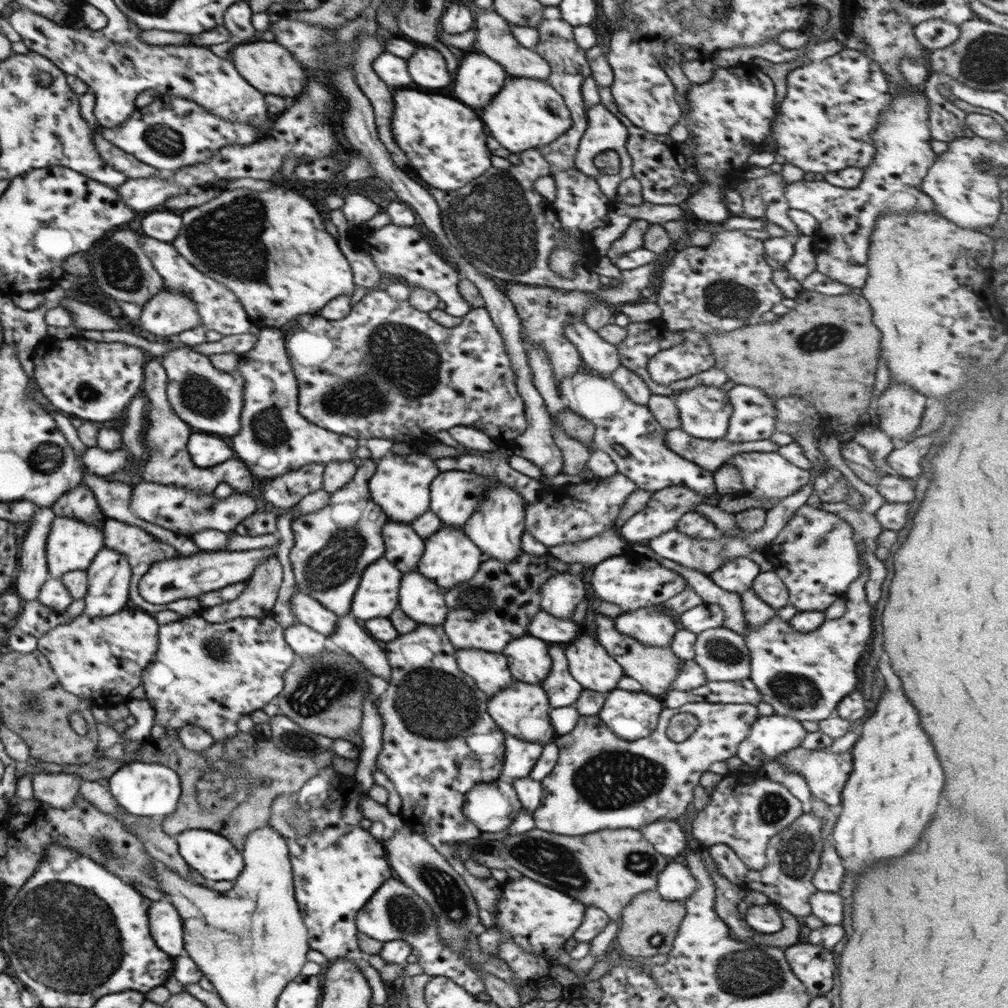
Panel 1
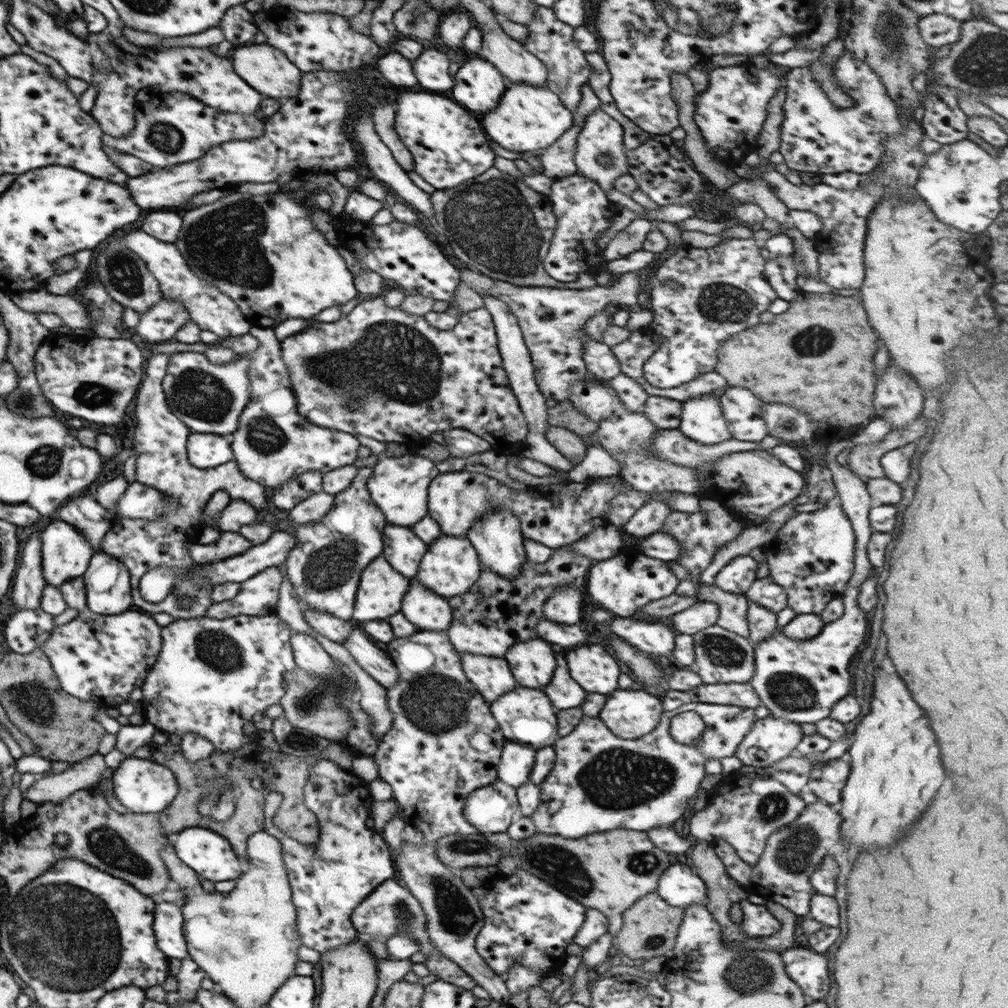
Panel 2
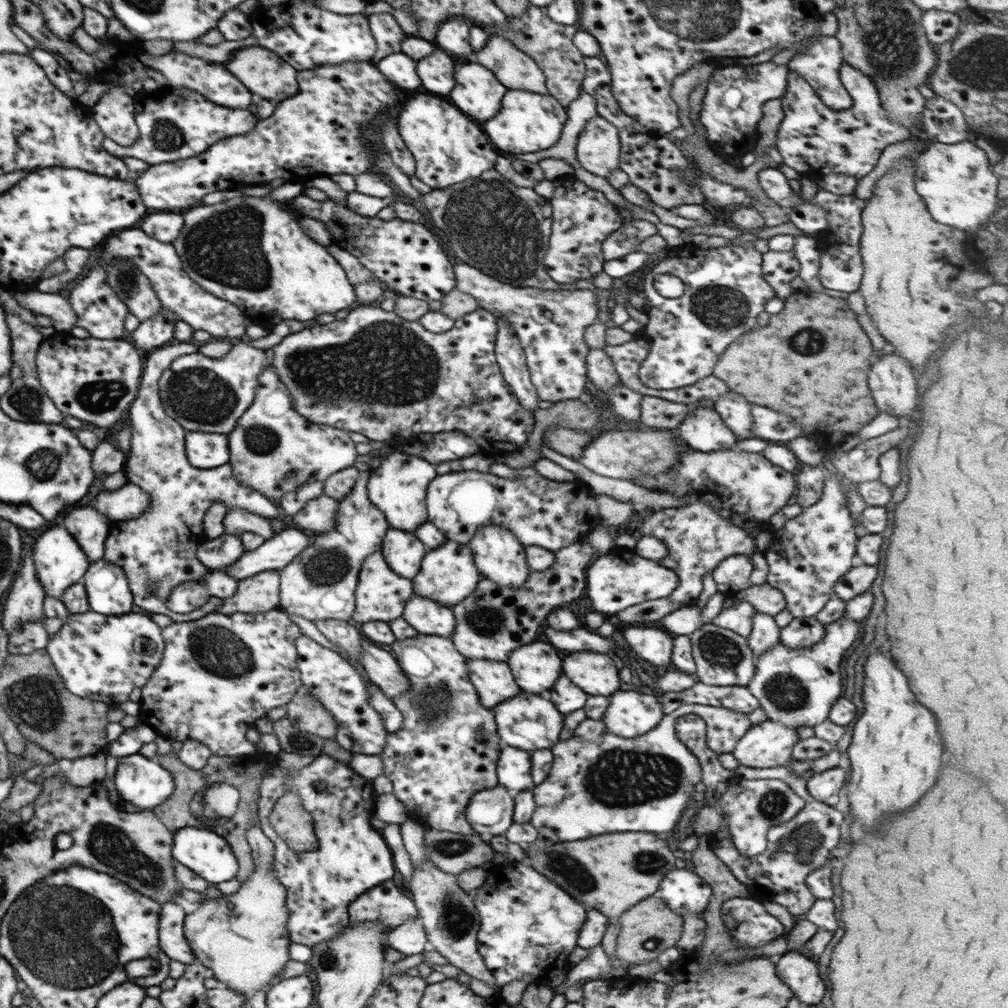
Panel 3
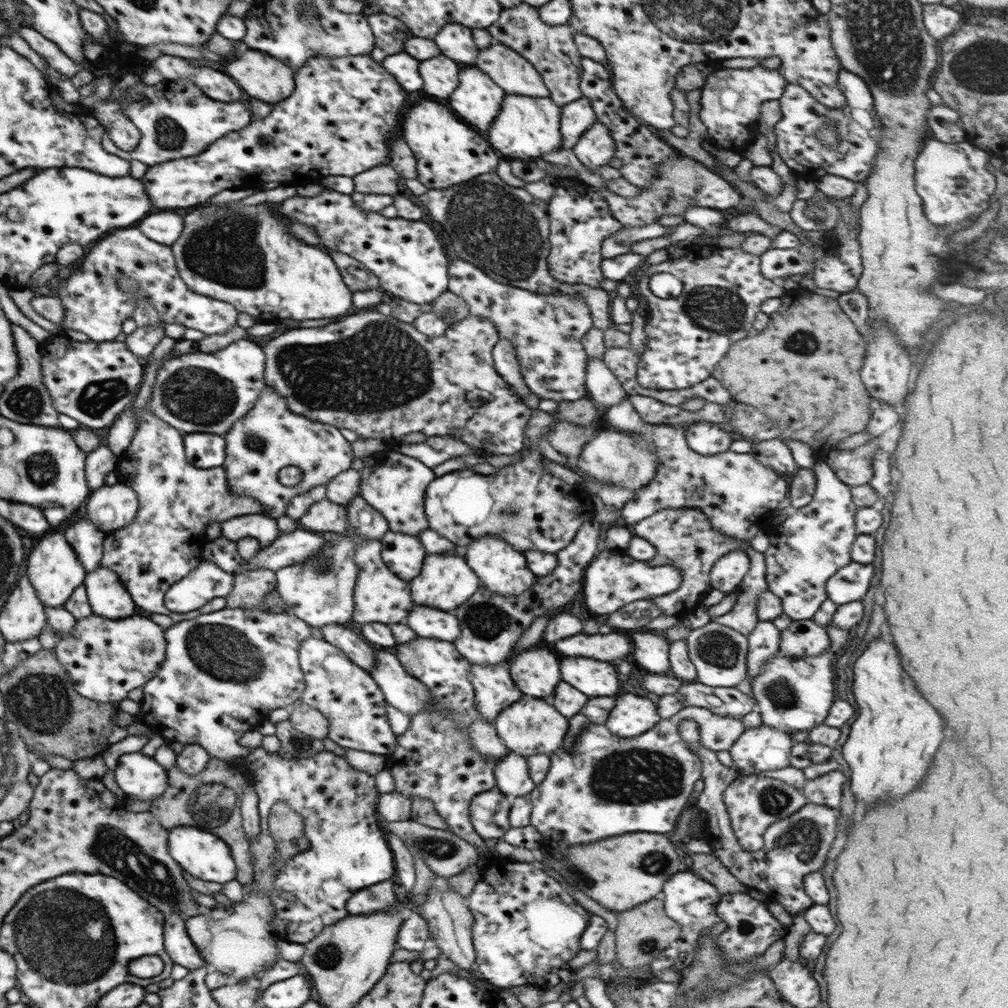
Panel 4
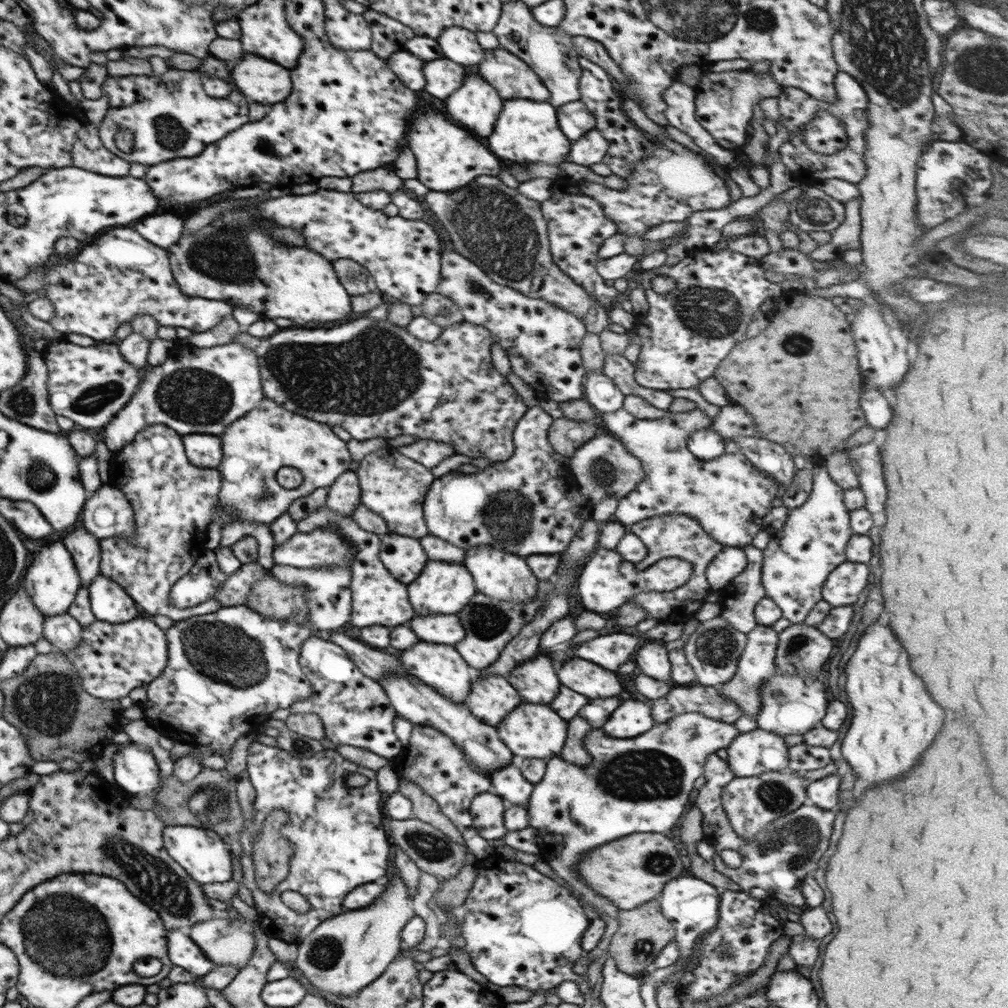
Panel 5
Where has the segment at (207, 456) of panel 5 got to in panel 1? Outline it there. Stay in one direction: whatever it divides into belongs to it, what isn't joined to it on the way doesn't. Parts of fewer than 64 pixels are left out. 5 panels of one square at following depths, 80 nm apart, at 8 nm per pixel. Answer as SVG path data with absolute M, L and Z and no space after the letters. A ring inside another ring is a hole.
M201 432L190 433L186 442L186 451L191 462L199 468L211 468L232 457L233 452L219 437Z

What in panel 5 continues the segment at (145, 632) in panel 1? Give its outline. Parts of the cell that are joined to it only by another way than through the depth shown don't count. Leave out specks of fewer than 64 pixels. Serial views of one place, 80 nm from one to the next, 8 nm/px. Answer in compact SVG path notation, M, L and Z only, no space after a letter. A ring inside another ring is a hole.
M135 618L120 624L108 624L93 620L91 625L81 627L81 640L79 644L68 652L63 652L69 664L79 677L79 686L83 692L93 698L101 700L119 700L133 688L146 687L150 680L160 675L166 665L166 638L151 620Z

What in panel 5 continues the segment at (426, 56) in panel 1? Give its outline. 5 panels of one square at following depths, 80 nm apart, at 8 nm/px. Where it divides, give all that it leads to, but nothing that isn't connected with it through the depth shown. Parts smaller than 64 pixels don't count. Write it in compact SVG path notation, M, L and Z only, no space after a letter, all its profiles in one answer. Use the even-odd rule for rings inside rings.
M439 58L425 62L423 76L425 76L425 92L443 100L461 86L465 68L447 58Z

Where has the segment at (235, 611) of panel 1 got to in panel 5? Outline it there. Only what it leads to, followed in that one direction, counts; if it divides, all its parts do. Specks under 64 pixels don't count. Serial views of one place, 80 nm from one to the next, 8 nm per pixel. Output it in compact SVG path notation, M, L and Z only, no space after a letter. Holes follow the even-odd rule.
M257 562L241 563L239 570L225 578L221 592L217 590L212 601L217 601L221 607L243 605L249 596L249 590L253 588L255 582L259 582L267 571Z

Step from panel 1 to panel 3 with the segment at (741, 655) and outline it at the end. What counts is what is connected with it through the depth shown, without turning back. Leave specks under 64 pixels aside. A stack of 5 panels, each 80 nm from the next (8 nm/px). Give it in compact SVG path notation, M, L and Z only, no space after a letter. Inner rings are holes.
M710 623L699 627L688 637L691 643L691 656L696 668L693 676L698 682L705 685L745 687L751 681L755 667L746 637Z

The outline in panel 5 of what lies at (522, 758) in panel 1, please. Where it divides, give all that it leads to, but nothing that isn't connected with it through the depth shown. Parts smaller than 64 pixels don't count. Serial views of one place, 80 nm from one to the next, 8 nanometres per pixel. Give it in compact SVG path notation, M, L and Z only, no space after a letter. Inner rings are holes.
M518 759L490 773L491 791L505 802L506 806L526 806L533 784L521 776Z

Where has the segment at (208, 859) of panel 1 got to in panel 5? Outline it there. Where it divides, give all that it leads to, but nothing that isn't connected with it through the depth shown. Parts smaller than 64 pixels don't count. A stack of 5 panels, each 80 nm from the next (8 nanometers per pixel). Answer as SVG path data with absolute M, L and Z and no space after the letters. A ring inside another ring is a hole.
M166 826L162 832L162 841L167 854L195 882L199 884L213 884L231 879L229 848L207 826Z

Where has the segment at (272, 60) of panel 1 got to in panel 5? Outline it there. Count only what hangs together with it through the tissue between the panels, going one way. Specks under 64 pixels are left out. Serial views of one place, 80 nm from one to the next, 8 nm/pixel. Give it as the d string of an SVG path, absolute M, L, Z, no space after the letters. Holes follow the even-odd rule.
M242 52L240 62L230 71L232 86L248 101L265 106L285 101L291 91L290 70L255 54Z

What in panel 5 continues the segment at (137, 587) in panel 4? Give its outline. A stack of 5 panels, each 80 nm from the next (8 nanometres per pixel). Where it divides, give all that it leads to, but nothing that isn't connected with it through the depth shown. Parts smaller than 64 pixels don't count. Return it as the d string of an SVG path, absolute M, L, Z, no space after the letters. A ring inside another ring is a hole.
M149 424L141 428L131 442L112 454L109 461L109 485L123 492L132 505L134 530L126 538L111 536L99 542L99 575L115 582L133 600L140 612L160 615L171 621L186 620L190 617L216 612L217 601L201 603L184 608L174 607L169 601L169 590L181 579L197 560L206 553L206 528L212 516L218 512L217 491L220 490L220 472L216 469L189 464L182 447L182 435L161 424Z

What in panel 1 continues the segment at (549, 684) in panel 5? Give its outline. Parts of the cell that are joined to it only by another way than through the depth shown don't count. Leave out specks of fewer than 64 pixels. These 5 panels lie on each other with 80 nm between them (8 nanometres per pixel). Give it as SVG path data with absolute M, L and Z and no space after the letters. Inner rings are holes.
M523 635L510 640L503 648L501 654L506 658L507 666L514 680L538 685L547 676L550 669L551 659L547 654L549 644L531 635Z

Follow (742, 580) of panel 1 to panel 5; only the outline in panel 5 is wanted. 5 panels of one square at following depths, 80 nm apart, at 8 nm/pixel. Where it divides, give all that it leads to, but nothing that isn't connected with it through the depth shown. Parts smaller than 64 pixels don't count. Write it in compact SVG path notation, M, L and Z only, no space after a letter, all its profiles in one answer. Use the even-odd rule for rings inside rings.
M723 548L715 554L715 558L709 562L705 570L705 577L710 590L718 592L727 586L739 572L743 571L747 564L741 548Z

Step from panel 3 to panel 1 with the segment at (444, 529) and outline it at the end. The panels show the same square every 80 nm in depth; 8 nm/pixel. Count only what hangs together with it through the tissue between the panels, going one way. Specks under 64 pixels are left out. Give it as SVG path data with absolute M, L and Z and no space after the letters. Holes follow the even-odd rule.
M473 471L441 472L430 482L428 510L440 519L442 526L462 528L484 498L486 488L487 478ZM617 472L605 479L596 477L578 484L543 486L534 503L525 501L524 532L548 548L558 544L573 544L604 530L616 529L614 524L617 512L625 497L635 489L635 483Z

